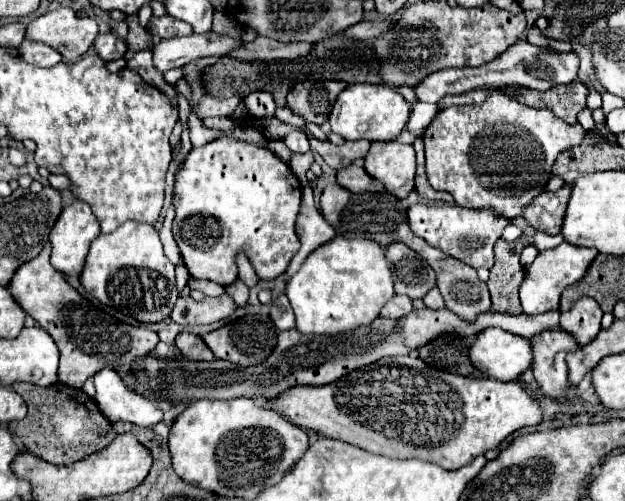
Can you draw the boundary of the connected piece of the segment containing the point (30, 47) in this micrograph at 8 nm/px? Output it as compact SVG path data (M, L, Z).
M24 39L20 45L18 45L18 51L22 55L22 59L26 63L32 63L32 65L40 65L40 67L52 67L56 63L62 61L62 55L48 47L46 43L38 43L38 41L32 41L32 39Z

